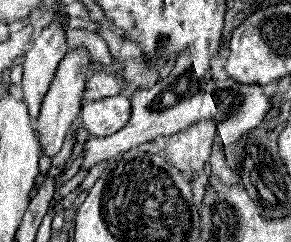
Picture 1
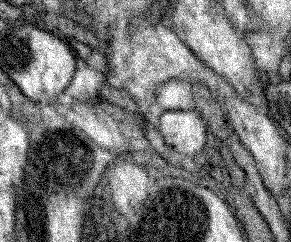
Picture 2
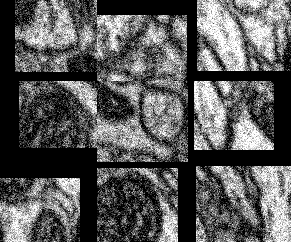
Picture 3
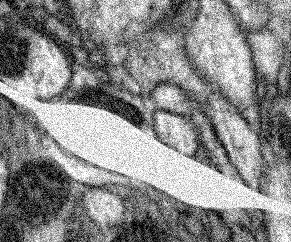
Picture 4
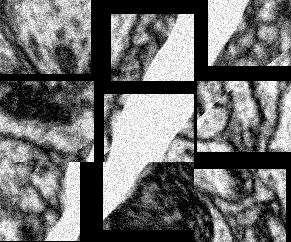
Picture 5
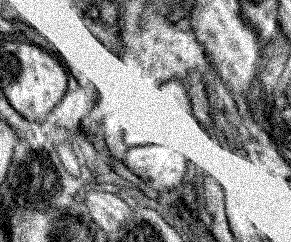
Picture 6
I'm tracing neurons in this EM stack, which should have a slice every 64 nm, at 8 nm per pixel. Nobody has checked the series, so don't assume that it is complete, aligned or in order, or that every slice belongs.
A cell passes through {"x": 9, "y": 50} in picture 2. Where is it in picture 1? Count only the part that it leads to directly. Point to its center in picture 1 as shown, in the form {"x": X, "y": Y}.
{"x": 269, "y": 44}

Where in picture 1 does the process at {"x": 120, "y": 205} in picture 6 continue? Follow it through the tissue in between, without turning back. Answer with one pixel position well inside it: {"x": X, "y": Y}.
{"x": 187, "y": 151}

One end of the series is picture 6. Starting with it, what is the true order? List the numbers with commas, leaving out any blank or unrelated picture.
6, 2, 4, 3, 1, 5

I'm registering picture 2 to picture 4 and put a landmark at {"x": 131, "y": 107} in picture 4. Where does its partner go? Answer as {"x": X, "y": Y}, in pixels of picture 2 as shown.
{"x": 136, "y": 114}

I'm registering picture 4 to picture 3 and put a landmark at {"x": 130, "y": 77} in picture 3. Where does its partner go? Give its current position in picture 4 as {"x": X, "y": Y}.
{"x": 145, "y": 78}

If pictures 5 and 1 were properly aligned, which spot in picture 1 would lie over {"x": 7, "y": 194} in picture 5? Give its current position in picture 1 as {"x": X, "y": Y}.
{"x": 205, "y": 167}

